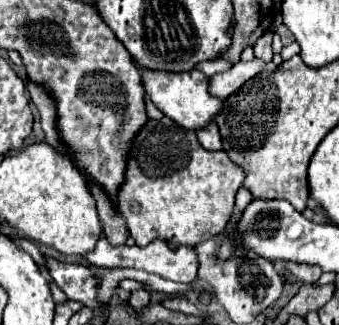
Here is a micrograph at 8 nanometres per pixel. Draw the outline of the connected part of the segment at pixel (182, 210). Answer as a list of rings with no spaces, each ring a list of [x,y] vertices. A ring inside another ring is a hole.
[[[163,117],[159,121],[147,119],[147,123],[137,131],[131,151],[127,157],[125,181],[119,185],[117,191],[117,207],[119,213],[125,217],[131,237],[139,247],[153,241],[153,237],[161,237],[177,245],[195,245],[215,233],[223,231],[223,225],[229,221],[233,213],[235,193],[243,183],[243,169],[239,169],[227,153],[223,151],[207,151],[197,141],[195,131],[177,125],[173,119]]]

